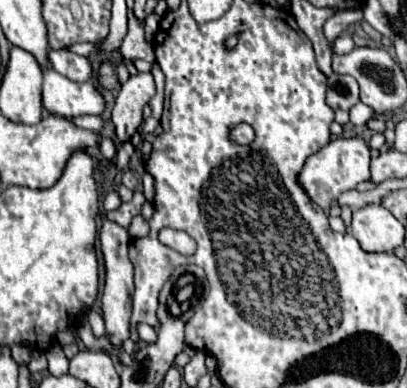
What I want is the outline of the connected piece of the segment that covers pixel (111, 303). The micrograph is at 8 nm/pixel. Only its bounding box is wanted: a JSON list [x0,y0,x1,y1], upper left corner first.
[99,220,133,346]

